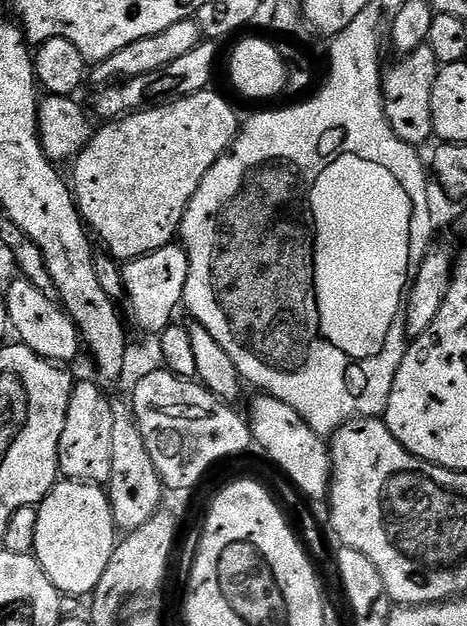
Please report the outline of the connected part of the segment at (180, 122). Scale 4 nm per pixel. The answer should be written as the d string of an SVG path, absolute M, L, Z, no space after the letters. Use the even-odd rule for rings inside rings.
M213 91L196 92L170 104L146 106L140 112L102 123L102 128L98 127L89 139L89 145L72 161L71 187L81 219L116 261L138 260L174 243L187 206L195 190L199 190L199 182L203 182L207 170L215 166L219 157L232 148L239 131L237 112Z

